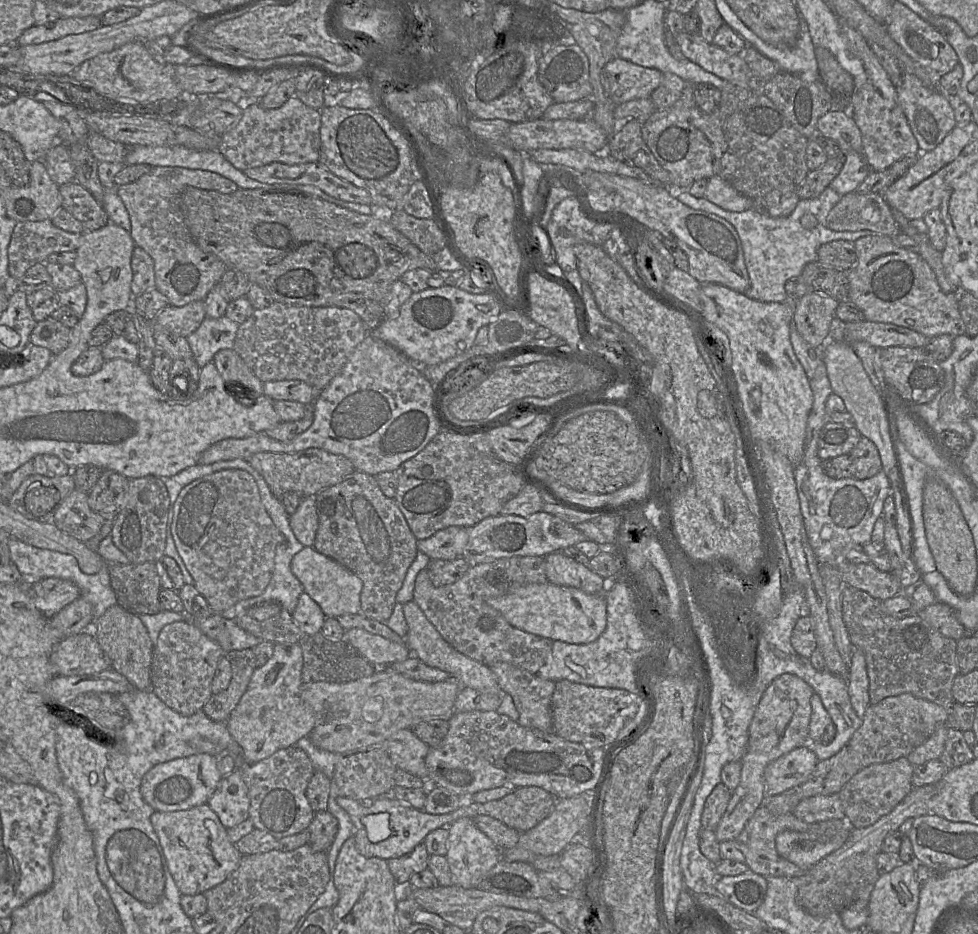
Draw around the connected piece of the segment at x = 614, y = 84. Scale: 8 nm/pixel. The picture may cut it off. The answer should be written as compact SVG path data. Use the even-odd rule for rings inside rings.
M618 57L607 63L605 72L615 106L634 99L650 98L663 75L657 69L642 67Z

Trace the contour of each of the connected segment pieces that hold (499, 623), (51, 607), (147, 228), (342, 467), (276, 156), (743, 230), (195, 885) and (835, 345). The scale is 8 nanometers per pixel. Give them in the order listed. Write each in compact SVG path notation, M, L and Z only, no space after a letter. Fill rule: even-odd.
M516 556L477 564L470 567L456 582L439 587L432 584L425 568L416 576L413 601L442 638L458 652L488 667L497 662L507 662L536 674L545 664L553 641L513 627L496 609L488 605L487 600L503 596L522 585L548 582L544 558Z
M54 577L36 582L31 589L36 608L49 619L80 597L75 583Z
M151 167L134 182L120 185L117 194L130 217L130 236L135 245L146 251L154 262L155 288L172 306L184 306L204 300L220 281L226 265L216 256L203 252L192 239L181 210L181 197L187 188L232 193L239 187L213 172L182 167Z
M309 448L296 453L259 452L244 458L268 485L271 493L282 499L287 492L296 492L301 498L314 497L327 487L342 482L355 468L345 456L320 448Z
M295 95L277 109L268 110L262 108L259 103L252 103L242 106L242 110L240 121L219 138L217 145L217 150L238 170L244 171L273 162L295 165L319 160L321 110L308 107Z
M669 186L669 193L684 205L708 213L715 214L728 221L736 230L744 256L744 263L749 276L749 287L744 294L761 302L782 302L787 299L785 282L796 279L803 268L810 262L818 261L817 249L822 244L834 240L846 240L854 243L861 237L873 233L870 230L860 231L835 231L825 226L826 217L830 210L841 198L835 190L827 187L819 197L814 199L800 199L793 212L786 217L773 218L762 209L748 209L742 212L732 212L709 202L707 199L695 198L687 189L674 189ZM805 214L812 214L817 220L817 225L805 229L800 219Z
M207 803L180 811L155 811L150 821L181 895L204 893L225 881L238 868L242 854L229 840L227 829Z
M827 341L822 359L826 366L827 376L832 393L839 396L855 421L855 426L862 437L871 440L878 449L882 470L889 479L892 489L903 484L899 471L896 452L889 433L888 420L885 413L883 399L871 383L863 364L854 352L851 344L839 341Z

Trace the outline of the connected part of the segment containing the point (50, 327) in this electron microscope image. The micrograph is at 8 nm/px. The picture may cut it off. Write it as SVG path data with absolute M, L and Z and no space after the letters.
M52 317L36 322L30 335L30 344L42 346L51 351L53 355L64 350L70 339L71 328L63 325Z

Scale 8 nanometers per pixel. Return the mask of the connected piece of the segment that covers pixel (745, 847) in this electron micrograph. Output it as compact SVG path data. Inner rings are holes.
M761 805L747 821L743 830L735 839L735 844L743 853L745 863L750 871L763 877L798 878L801 877L805 871L778 854L775 839L780 832L785 830L805 832L810 827L811 824L797 819L792 813L774 815Z

